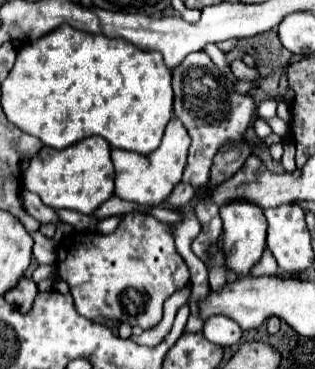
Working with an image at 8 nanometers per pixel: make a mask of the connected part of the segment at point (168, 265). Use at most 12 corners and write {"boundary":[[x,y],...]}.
{"boundary":[[173,225],[71,233],[57,267],[87,319],[155,327],[189,283]]}

